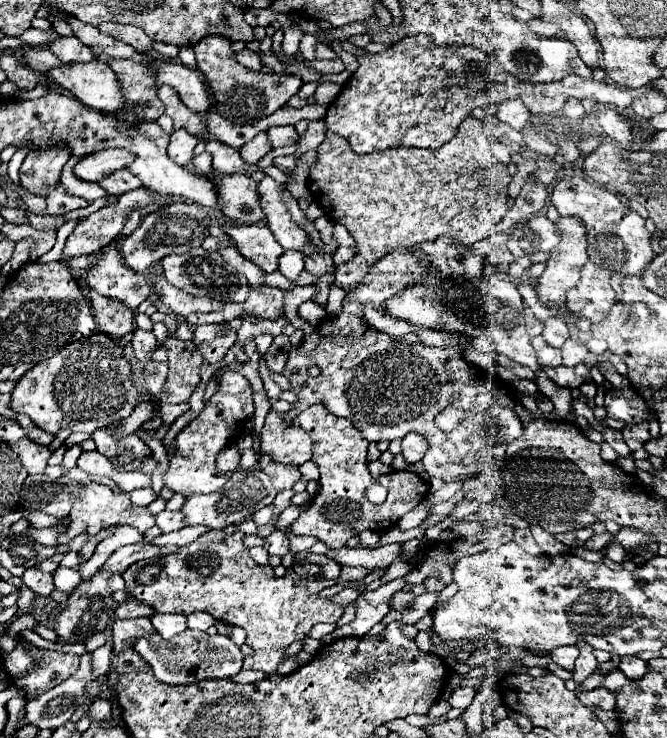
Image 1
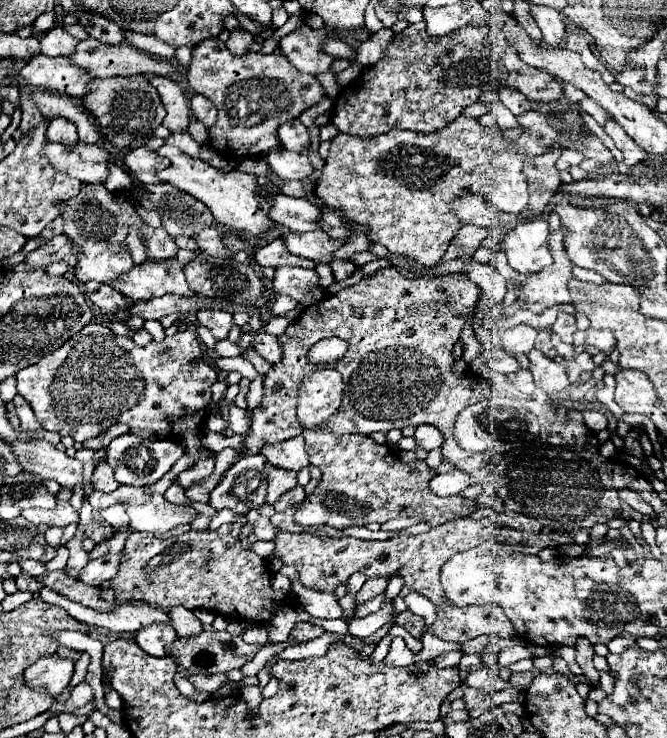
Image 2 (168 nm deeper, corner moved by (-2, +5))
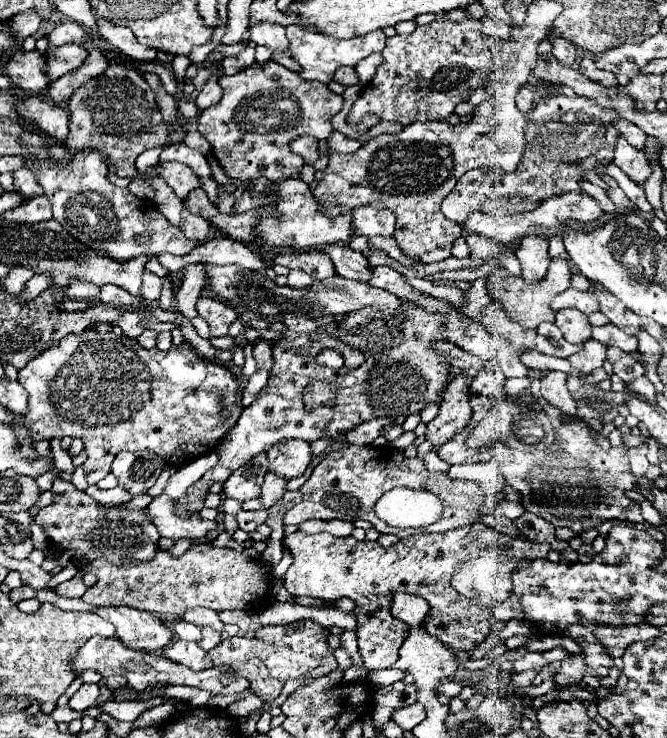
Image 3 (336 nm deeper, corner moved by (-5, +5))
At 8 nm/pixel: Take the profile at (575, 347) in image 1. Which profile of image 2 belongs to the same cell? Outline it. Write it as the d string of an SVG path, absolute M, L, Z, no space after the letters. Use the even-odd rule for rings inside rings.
M587 329L585 333L575 335L575 345L593 345L603 353L611 353L615 349L615 337L611 331Z

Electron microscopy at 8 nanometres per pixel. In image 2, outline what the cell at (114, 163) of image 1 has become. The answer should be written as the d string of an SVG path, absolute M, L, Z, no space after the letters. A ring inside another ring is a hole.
M139 147L139 149L133 149L133 151L123 153L121 155L121 161L127 167L127 171L137 181L141 181L143 185L159 183L159 179L155 177L155 171L161 171L161 169L169 167L169 161L165 157L159 157L157 153L145 149L145 147Z

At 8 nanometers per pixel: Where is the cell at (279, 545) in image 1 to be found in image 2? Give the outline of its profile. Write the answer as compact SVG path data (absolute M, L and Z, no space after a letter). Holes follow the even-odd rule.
M259 517L259 521L253 527L253 533L261 541L275 541L275 537L279 535L279 527L275 527L267 517Z

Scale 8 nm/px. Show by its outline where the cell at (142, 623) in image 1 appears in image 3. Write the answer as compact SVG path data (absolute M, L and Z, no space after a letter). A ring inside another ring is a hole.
M172 641L172 645L168 649L164 649L164 653L168 659L182 663L190 669L210 669L212 661L208 661L208 655L204 649L200 649L198 643L194 641Z

